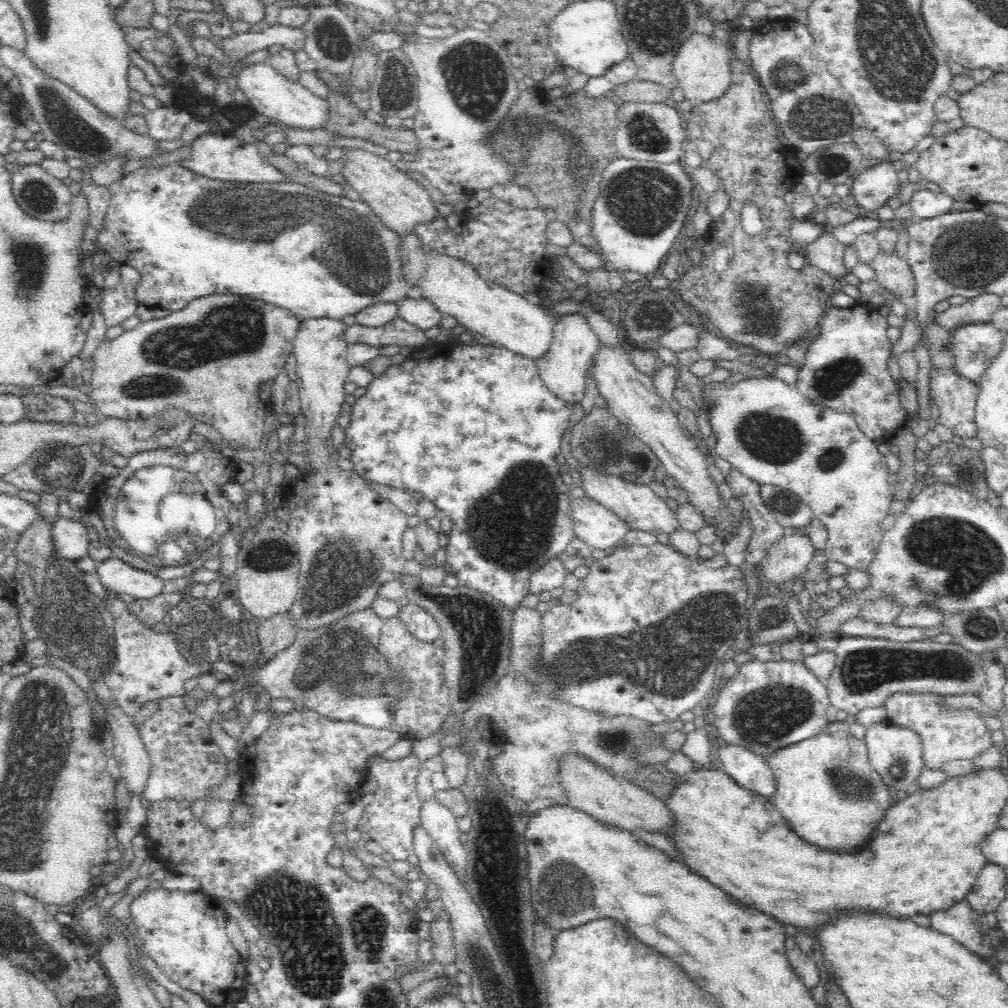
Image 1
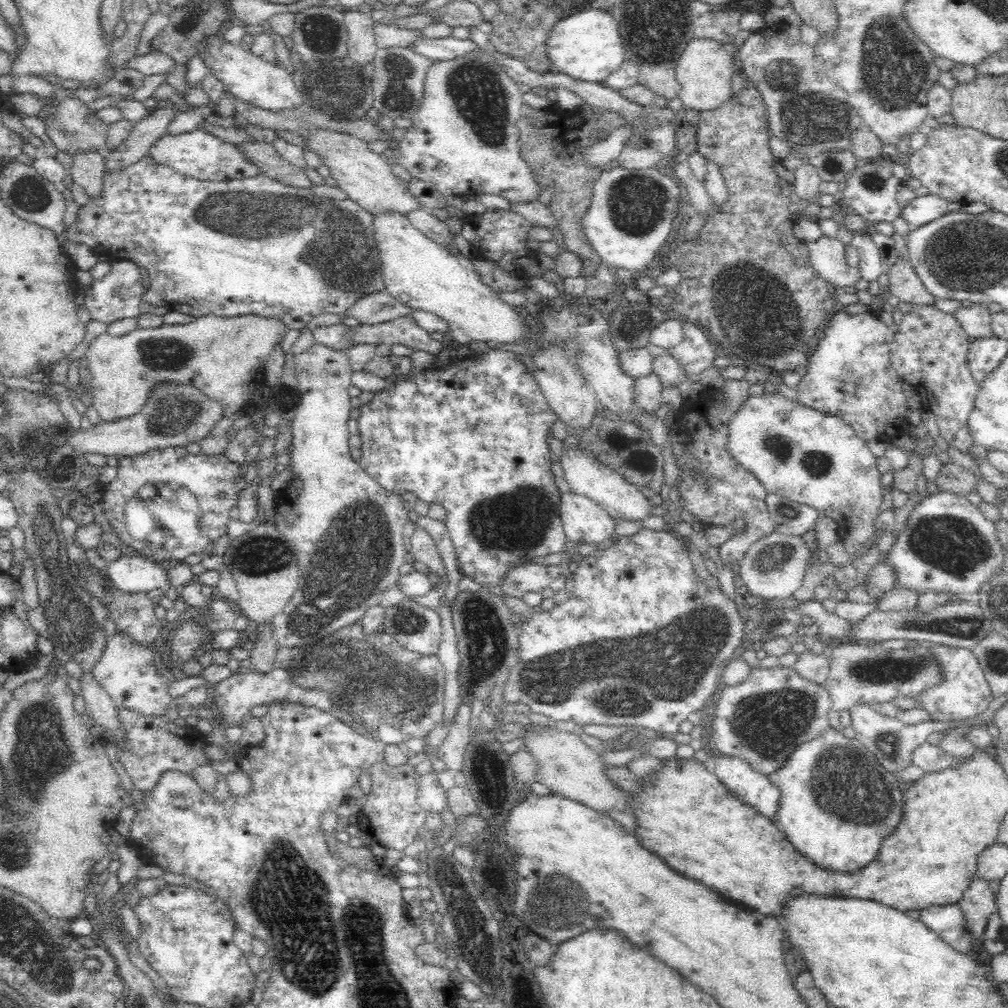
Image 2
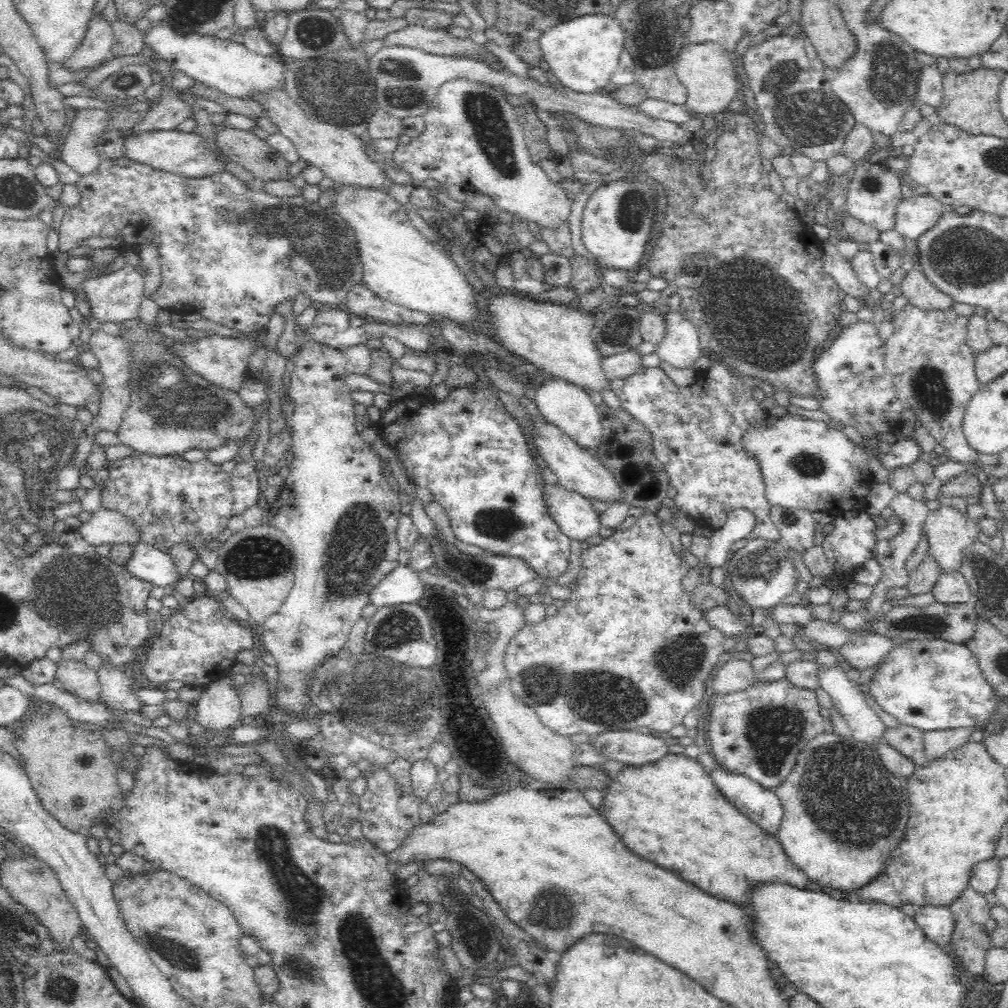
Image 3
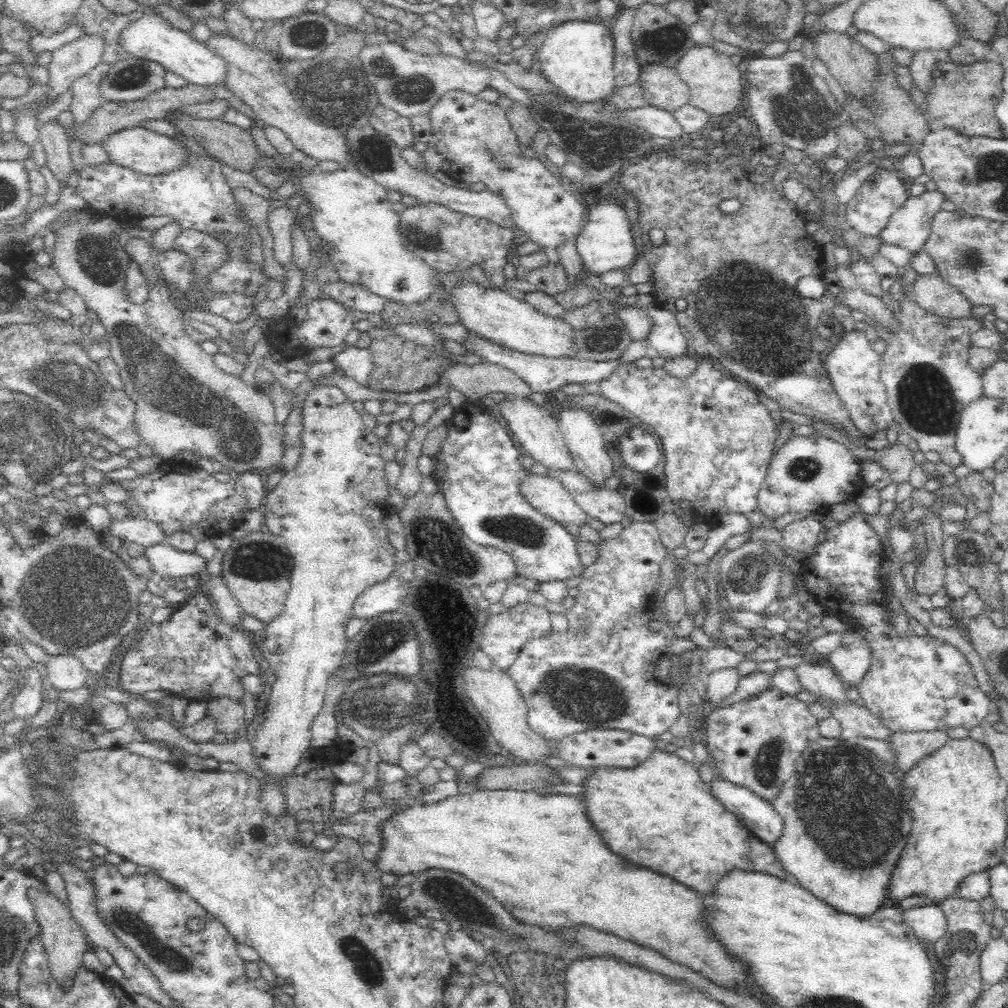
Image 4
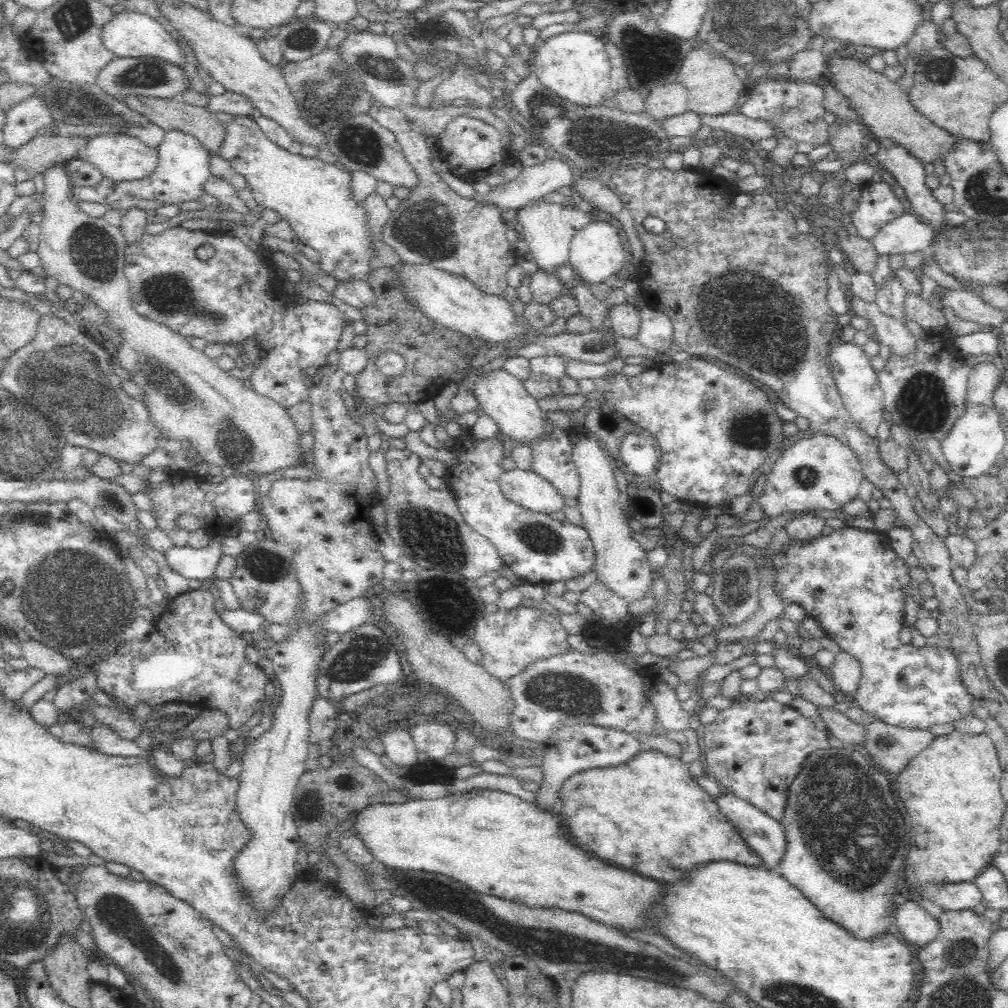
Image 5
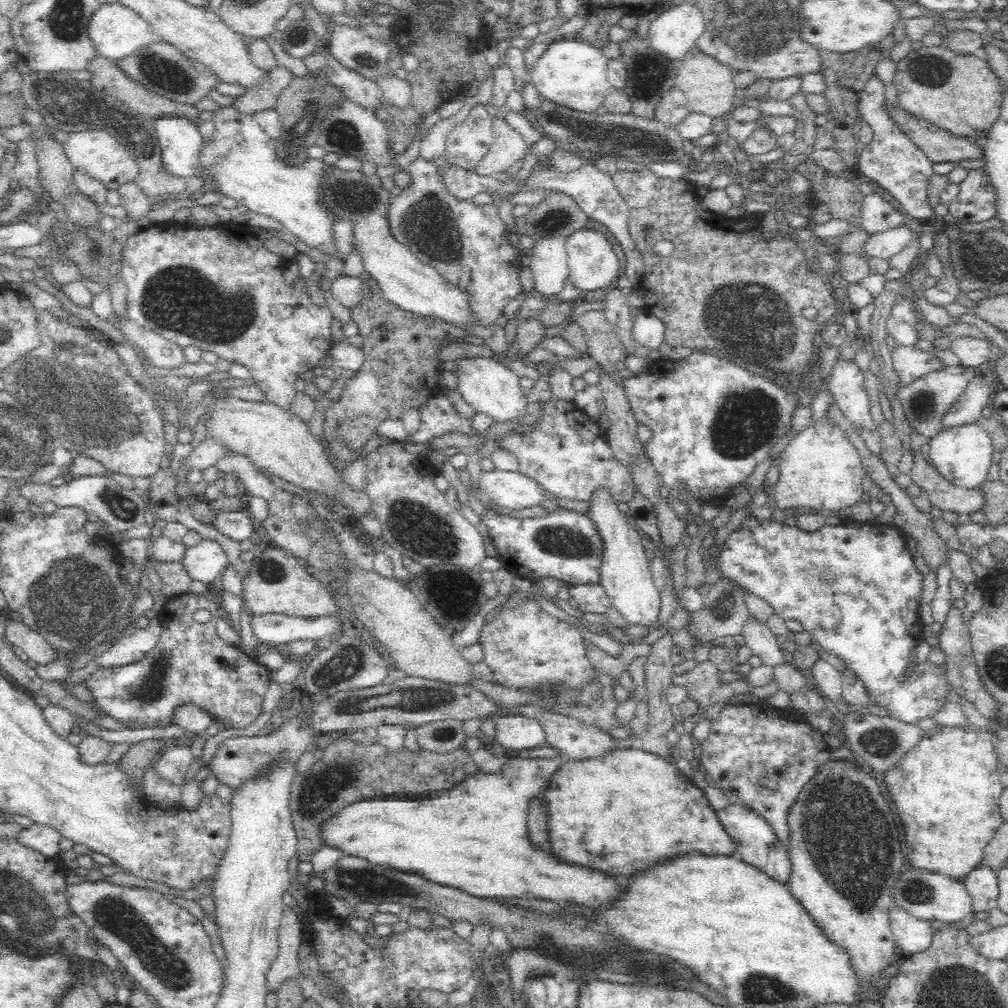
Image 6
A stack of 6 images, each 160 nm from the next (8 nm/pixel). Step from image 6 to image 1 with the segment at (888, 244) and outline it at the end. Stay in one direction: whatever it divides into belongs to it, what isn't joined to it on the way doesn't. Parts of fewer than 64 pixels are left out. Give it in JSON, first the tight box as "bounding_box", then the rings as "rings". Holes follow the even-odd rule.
{"bounding_box":[909,188,953,221],"rings":[[[927,188],[914,194],[909,202],[910,210],[917,221],[934,218],[951,212],[953,200],[942,191],[933,193]]]}

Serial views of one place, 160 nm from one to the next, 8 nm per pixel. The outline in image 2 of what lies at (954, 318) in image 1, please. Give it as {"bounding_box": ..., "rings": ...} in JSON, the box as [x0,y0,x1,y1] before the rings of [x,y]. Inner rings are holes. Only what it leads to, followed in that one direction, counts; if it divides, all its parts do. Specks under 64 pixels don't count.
{"bounding_box":[954,304,993,340],"rings":[[[973,304],[970,308],[959,308],[954,312],[960,327],[970,340],[986,339],[993,336],[990,311],[986,305]]]}

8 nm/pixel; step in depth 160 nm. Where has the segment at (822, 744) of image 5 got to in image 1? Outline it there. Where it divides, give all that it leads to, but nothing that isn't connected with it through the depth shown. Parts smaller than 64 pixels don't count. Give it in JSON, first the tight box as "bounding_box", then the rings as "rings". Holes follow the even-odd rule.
{"bounding_box":[709,660,831,760],"rings":[[[748,660],[734,678],[716,689],[709,702],[716,724],[713,735],[719,744],[740,747],[764,760],[785,747],[816,737],[829,723],[826,710],[831,703],[827,687],[820,681],[800,660]]]}

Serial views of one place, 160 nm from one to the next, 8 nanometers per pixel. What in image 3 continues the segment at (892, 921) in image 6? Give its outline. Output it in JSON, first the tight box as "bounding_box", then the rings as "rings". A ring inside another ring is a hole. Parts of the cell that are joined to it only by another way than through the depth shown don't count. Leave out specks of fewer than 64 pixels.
{"bounding_box":[912,905,954,946],"rings":[[[949,905],[920,907],[912,918],[928,940],[940,946],[947,944],[954,928],[954,917]]]}

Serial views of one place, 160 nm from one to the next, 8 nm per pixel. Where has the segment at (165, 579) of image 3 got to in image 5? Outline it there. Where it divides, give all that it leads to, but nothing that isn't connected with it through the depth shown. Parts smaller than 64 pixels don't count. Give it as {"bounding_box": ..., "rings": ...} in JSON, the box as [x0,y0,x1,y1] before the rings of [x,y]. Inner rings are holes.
{"bounding_box":[165,536,224,584],"rings":[[[214,536],[204,548],[191,548],[188,544],[181,548],[173,547],[165,555],[168,568],[184,578],[194,578],[206,584],[215,576],[222,561],[222,544],[224,536]]]}

